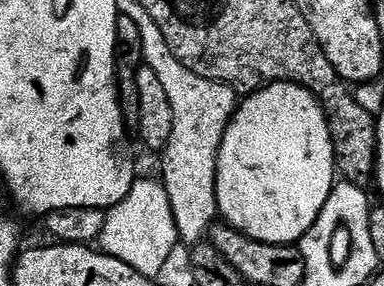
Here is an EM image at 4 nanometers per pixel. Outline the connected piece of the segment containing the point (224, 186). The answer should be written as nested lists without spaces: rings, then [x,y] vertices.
[[[288,81],[267,85],[244,101],[247,102],[244,105],[242,102],[231,118],[219,152],[215,184],[219,217],[255,241],[294,246],[315,226],[332,187],[337,184],[335,148],[331,142],[327,116],[323,113],[323,106],[308,89]]]

